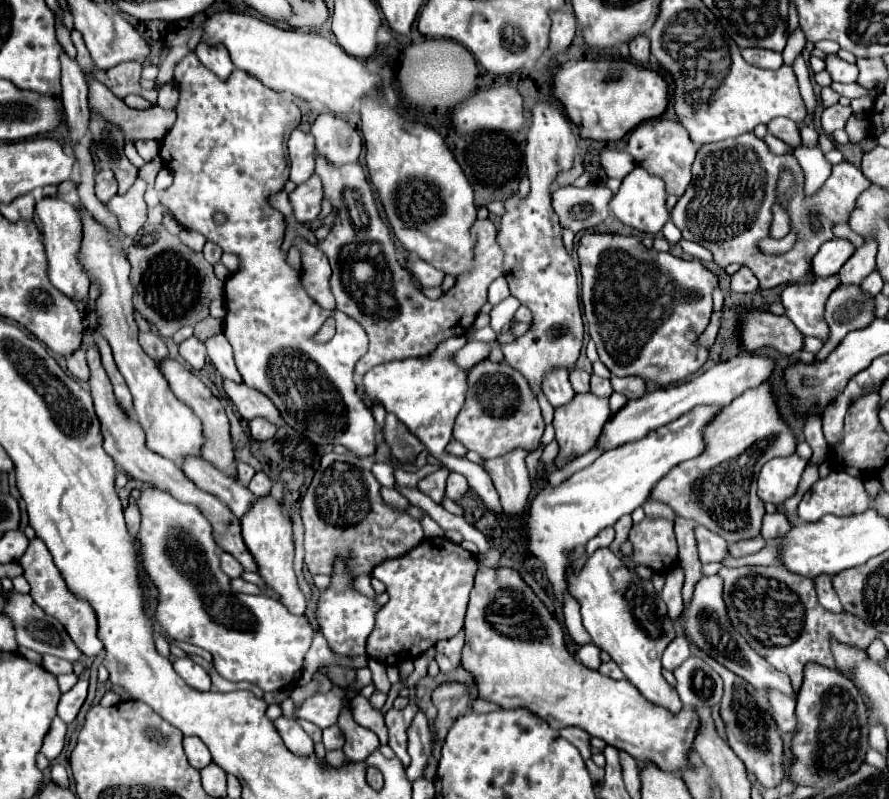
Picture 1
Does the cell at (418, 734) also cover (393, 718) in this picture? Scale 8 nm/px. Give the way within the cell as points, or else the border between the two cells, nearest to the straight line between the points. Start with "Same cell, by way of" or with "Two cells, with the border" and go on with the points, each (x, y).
Two cells, with the border (405, 767), (410, 763), (410, 757), (407, 751), (407, 729), (409, 728), (409, 725), (413, 722), (414, 716), (417, 714), (417, 711), (419, 710)

